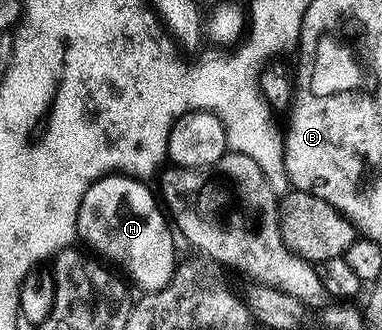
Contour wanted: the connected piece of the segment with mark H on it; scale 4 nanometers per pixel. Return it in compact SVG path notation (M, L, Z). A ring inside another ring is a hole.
M108 173L92 182L79 206L76 215L76 229L79 239L94 248L99 257L108 258L116 265L124 268L137 286L145 293L156 292L166 286L173 276L178 263L174 246L174 232L155 196L155 193L144 185L137 177L125 176L123 173Z

